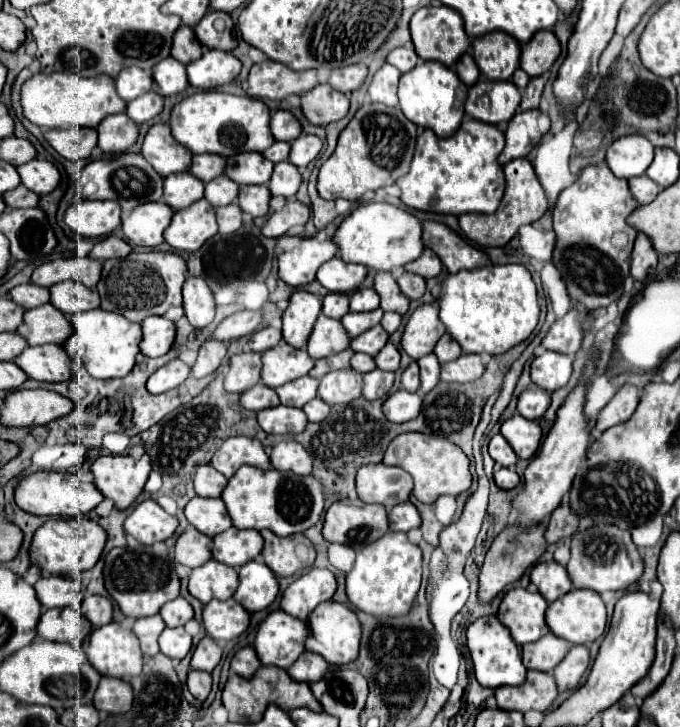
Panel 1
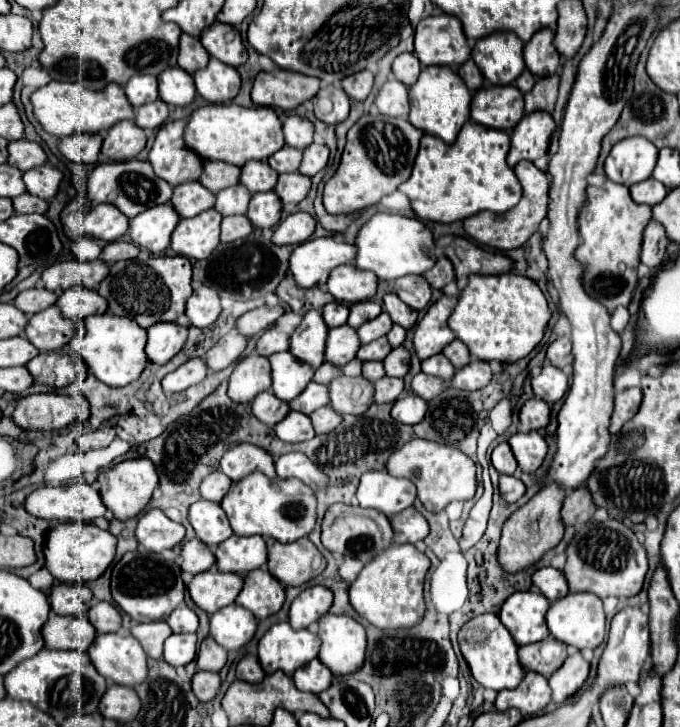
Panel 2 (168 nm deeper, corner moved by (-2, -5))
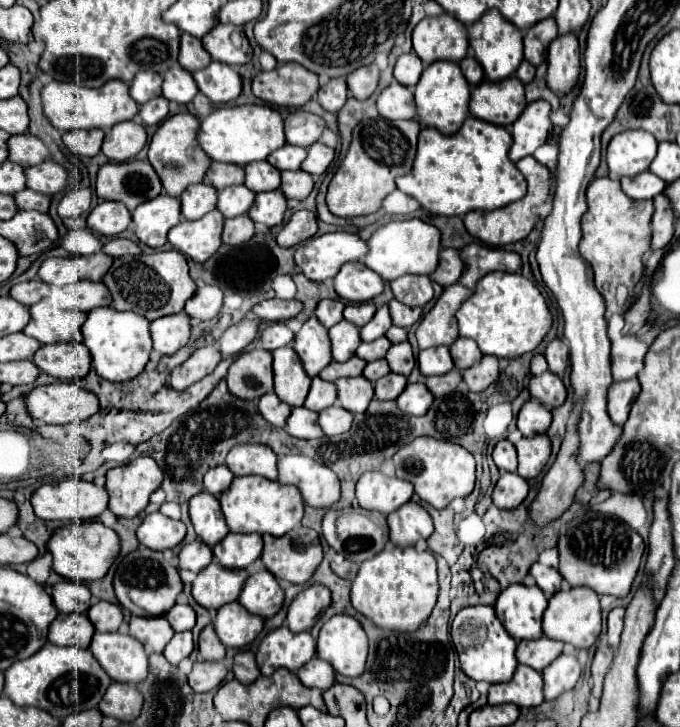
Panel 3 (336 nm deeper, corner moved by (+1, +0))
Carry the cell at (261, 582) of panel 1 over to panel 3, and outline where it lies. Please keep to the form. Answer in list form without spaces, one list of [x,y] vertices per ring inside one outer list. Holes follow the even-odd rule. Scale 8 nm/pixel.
[[[262,569],[248,577],[238,601],[250,613],[268,619],[280,611],[280,607],[284,603],[284,591],[280,589],[280,585],[272,573]]]

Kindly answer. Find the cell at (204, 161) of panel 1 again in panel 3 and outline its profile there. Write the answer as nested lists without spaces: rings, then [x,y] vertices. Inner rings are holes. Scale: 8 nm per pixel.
[[[212,163],[212,167],[206,173],[206,181],[220,189],[226,189],[230,185],[240,185],[244,183],[244,167],[234,165],[234,163]]]

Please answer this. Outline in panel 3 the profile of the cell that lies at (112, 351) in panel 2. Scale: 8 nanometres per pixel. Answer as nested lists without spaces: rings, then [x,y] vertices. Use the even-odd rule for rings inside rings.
[[[98,307],[88,313],[84,325],[84,345],[92,353],[94,371],[108,381],[130,381],[144,371],[144,365],[150,361],[152,339],[150,339],[150,321],[128,311],[116,311],[112,307]]]

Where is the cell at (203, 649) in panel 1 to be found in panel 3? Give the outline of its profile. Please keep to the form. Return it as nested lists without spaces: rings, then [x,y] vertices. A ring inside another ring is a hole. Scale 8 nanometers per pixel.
[[[206,625],[198,639],[198,651],[200,657],[206,661],[222,661],[226,655],[226,647],[218,641],[218,635],[214,631],[214,625]]]

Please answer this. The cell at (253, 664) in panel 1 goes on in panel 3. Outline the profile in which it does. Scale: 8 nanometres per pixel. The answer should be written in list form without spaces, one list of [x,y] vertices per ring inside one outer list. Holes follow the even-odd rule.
[[[240,651],[240,653],[236,653],[232,673],[244,685],[250,685],[252,681],[256,681],[260,677],[260,669],[256,665],[254,653],[252,651]]]

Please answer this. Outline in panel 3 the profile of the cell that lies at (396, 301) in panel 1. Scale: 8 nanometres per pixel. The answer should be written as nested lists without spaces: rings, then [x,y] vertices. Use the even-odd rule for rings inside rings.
[[[392,299],[390,303],[390,315],[392,315],[392,321],[396,327],[412,327],[420,317],[422,317],[422,309],[420,307],[408,307],[396,299]]]

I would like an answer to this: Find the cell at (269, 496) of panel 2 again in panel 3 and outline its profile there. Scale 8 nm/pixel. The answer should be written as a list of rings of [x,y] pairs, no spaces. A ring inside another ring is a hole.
[[[258,475],[234,477],[230,489],[220,495],[220,505],[226,517],[226,525],[232,533],[270,533],[274,537],[282,537],[284,533],[298,527],[304,515],[304,501],[294,485],[280,485],[278,481],[270,481]]]

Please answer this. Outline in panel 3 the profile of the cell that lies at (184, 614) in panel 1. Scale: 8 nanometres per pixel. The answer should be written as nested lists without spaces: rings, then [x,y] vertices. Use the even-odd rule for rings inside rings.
[[[176,603],[164,617],[174,631],[190,631],[196,625],[196,613],[188,603]]]

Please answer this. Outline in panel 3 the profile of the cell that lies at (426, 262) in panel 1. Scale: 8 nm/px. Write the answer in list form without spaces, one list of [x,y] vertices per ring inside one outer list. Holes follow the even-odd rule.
[[[444,249],[440,253],[440,265],[438,265],[438,269],[430,277],[438,285],[448,287],[448,285],[452,285],[452,283],[456,283],[460,279],[462,271],[464,271],[464,261],[460,259],[458,249]]]

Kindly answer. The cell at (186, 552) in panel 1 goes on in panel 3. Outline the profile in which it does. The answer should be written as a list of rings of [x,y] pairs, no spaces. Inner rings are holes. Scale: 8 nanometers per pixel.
[[[198,539],[192,541],[192,543],[188,543],[188,545],[184,545],[182,551],[180,551],[180,555],[178,555],[180,567],[182,569],[190,569],[194,573],[198,573],[204,567],[208,567],[210,561],[212,561],[212,549],[206,543],[198,541]]]

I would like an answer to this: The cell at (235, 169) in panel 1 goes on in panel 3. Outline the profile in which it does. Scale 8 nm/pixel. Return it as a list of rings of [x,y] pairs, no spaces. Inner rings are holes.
[[[254,161],[252,165],[246,165],[246,187],[254,193],[262,191],[274,191],[278,189],[278,169],[272,167],[268,161]]]

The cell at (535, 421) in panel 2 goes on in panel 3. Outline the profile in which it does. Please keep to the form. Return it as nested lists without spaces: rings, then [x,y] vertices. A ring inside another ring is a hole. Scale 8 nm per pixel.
[[[530,399],[524,403],[524,407],[518,413],[518,431],[524,437],[534,437],[540,433],[546,433],[550,427],[552,415],[550,411],[536,399]]]

